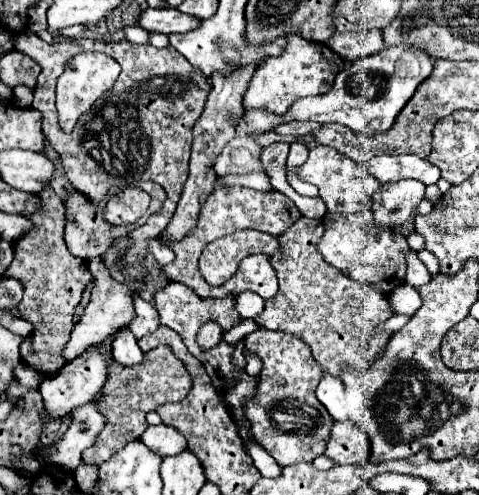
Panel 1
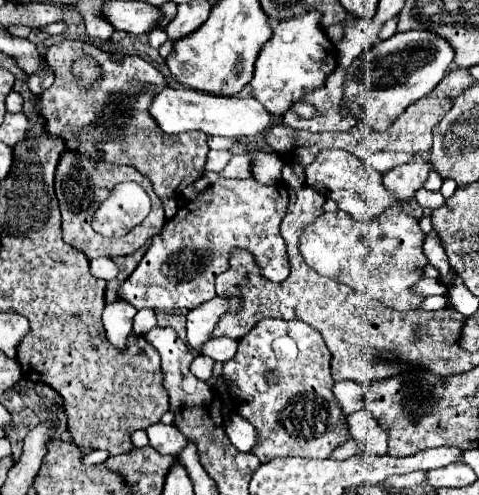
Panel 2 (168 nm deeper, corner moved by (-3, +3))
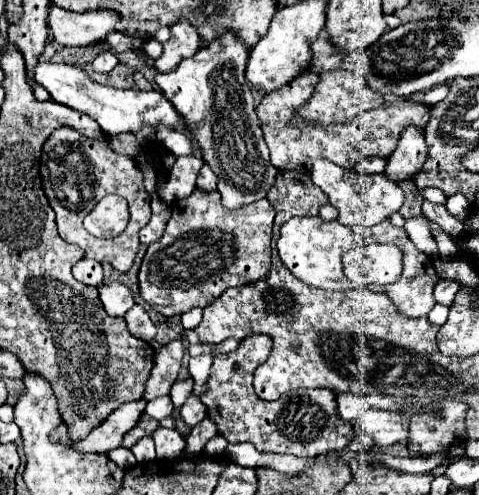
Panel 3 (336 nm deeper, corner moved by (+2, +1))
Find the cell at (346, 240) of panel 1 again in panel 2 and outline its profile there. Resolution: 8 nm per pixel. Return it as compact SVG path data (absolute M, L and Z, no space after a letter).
M394 201L381 217L377 217L377 221L371 223L353 221L345 211L323 213L301 235L299 251L305 263L317 269L317 273L341 281L355 291L367 293L387 307L399 311L417 309L423 297L413 295L409 287L421 279L423 267L427 265L427 257L421 249L425 235L421 233L419 223L403 212L401 203Z

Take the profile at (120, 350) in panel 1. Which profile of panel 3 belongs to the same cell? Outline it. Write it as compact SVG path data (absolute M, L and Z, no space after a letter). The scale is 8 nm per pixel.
M120 281L102 283L98 287L98 293L100 293L100 301L102 301L106 313L112 317L122 317L134 305L134 295L132 295L130 287L126 287Z

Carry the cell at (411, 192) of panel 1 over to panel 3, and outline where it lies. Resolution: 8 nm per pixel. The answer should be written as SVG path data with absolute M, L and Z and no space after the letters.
M406 127L400 135L396 151L388 157L384 175L394 183L408 179L424 165L426 155L428 147L424 141L424 131L420 131L420 127Z

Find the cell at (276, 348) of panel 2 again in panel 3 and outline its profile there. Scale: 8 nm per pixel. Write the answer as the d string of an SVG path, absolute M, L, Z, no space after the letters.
M250 335L242 339L242 345L232 353L222 353L214 357L210 377L208 377L208 391L200 395L200 401L206 407L208 417L216 423L218 433L228 443L240 443L248 441L252 443L260 453L288 453L296 457L314 457L328 451L342 451L354 437L356 427L352 427L348 421L340 419L336 411L336 395L330 389L298 389L292 393L286 393L284 397L276 401L264 401L254 393L252 377L258 365L262 365L272 351L272 339L266 335Z

